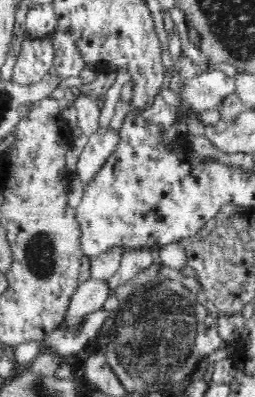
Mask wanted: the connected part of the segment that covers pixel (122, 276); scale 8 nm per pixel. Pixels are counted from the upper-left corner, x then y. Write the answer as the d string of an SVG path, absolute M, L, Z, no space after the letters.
M146 248L125 251L121 257L119 268L111 278L106 280L109 289L108 296L113 296L115 290L126 284L135 274L145 271L152 264L152 261L152 251Z

